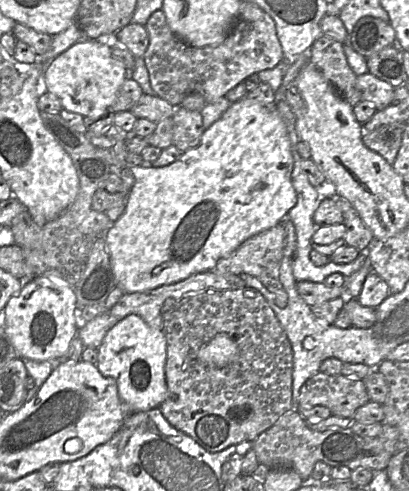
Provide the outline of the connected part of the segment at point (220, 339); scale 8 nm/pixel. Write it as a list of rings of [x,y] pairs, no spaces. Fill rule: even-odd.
[[[219,333],[199,349],[198,358],[210,367],[222,368],[234,362],[238,354],[235,340],[226,333]]]

